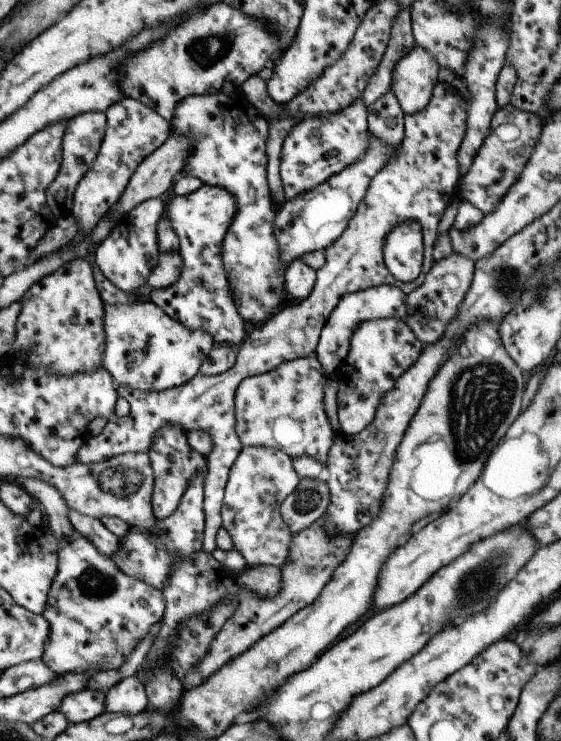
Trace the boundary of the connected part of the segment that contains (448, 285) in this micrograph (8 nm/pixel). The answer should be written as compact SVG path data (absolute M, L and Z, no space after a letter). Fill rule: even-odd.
M452 252L447 258L433 262L423 282L406 295L405 324L422 344L435 342L445 325L457 315L457 307L469 288L473 269L472 260Z

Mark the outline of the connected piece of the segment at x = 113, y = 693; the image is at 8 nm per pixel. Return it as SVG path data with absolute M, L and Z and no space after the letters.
M135 675L119 680L105 692L104 712L137 714L147 706L144 686Z

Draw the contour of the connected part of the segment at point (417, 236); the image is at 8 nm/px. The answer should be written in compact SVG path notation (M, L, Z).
M415 221L394 224L384 236L382 259L395 280L406 283L417 278L421 266L421 229Z

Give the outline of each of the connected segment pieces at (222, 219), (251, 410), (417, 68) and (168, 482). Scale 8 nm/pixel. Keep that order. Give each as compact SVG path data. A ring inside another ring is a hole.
M201 185L195 192L174 197L164 206L165 215L178 238L182 258L179 278L164 290L152 291L150 302L187 331L207 333L215 344L221 341L237 349L248 328L240 317L228 290L226 272L220 257L222 240L236 213L235 197L224 188Z
M314 352L282 362L269 372L245 377L234 392L234 431L242 446L277 448L289 458L307 455L324 466L329 447L339 433L328 421L333 408L324 404L327 379Z
M419 45L402 52L403 56L393 65L390 90L404 114L421 110L430 99L438 82L438 62Z
M171 423L164 424L155 431L149 450L146 452L154 478L150 506L155 519L167 518L175 510L182 494L186 492L191 477L196 473L206 475L208 459L190 449L186 434L187 432L181 427Z

